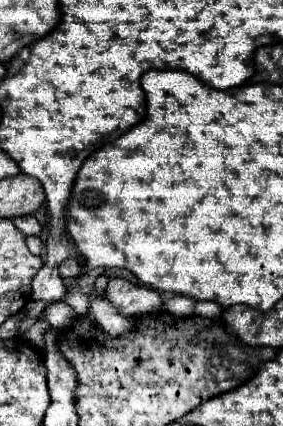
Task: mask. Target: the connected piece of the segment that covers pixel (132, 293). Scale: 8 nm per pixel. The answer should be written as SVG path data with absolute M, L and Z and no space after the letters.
M110 278L104 298L116 308L118 314L126 318L152 314L162 308L162 298L156 290L136 286L124 278Z

